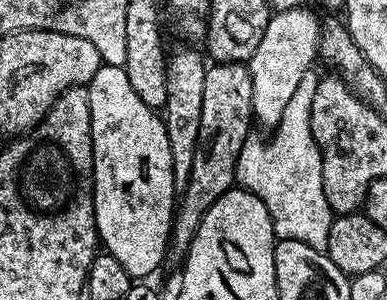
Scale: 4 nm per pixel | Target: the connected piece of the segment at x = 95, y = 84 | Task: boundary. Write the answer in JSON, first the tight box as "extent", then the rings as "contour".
{"extent":[87,63,175,278],"contour":[[[102,63],[87,87],[93,135],[91,195],[97,234],[104,251],[119,258],[119,263],[123,265],[123,270],[127,270],[130,278],[149,278],[145,276],[151,275],[164,262],[165,256],[167,257],[169,229],[173,226],[175,211],[171,146],[167,142],[165,121],[154,109],[147,106],[147,102],[143,102],[143,98],[139,98],[139,94],[135,94],[135,90],[131,90],[131,82],[124,68]]]}

